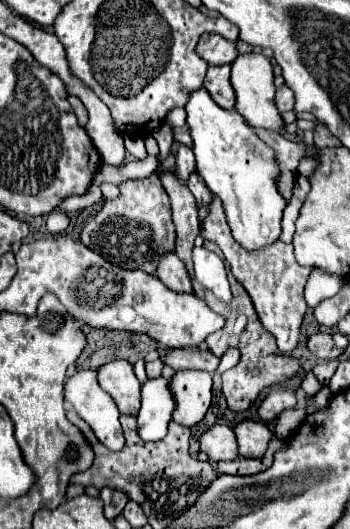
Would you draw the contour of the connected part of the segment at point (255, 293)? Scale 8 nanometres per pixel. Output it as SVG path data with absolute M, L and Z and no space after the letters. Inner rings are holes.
M215 197L211 203L211 213L201 225L201 237L205 241L213 241L225 255L225 261L231 265L231 273L235 279L247 289L249 297L253 299L255 311L267 331L271 331L277 337L277 347L281 353L289 355L299 347L299 337L301 337L301 323L307 311L305 299L303 299L303 289L305 283L311 275L311 267L301 267L293 255L293 247L285 245L283 241L277 241L261 251L245 251L241 249L231 231L227 229L225 221L225 211L219 199Z

